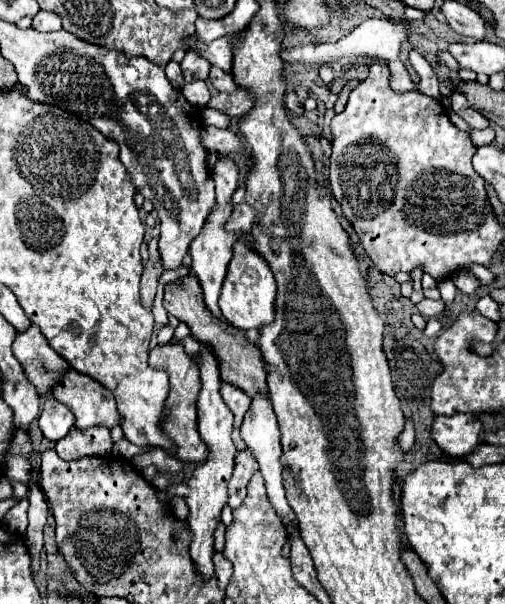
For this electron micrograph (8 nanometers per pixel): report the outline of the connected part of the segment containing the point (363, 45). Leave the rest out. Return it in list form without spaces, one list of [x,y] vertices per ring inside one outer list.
[[[365,20],[361,22],[353,32],[349,32],[345,38],[341,38],[339,42],[323,42],[319,46],[315,44],[301,44],[295,48],[287,48],[283,50],[283,60],[287,64],[315,64],[323,66],[323,64],[331,64],[335,62],[335,58],[345,58],[345,56],[371,56],[371,58],[379,58],[385,60],[391,68],[391,86],[395,90],[416,90],[420,92],[419,88],[415,88],[415,84],[411,82],[407,68],[403,64],[399,64],[399,46],[403,40],[409,38],[411,32],[411,24],[409,22],[393,22],[393,20]]]

